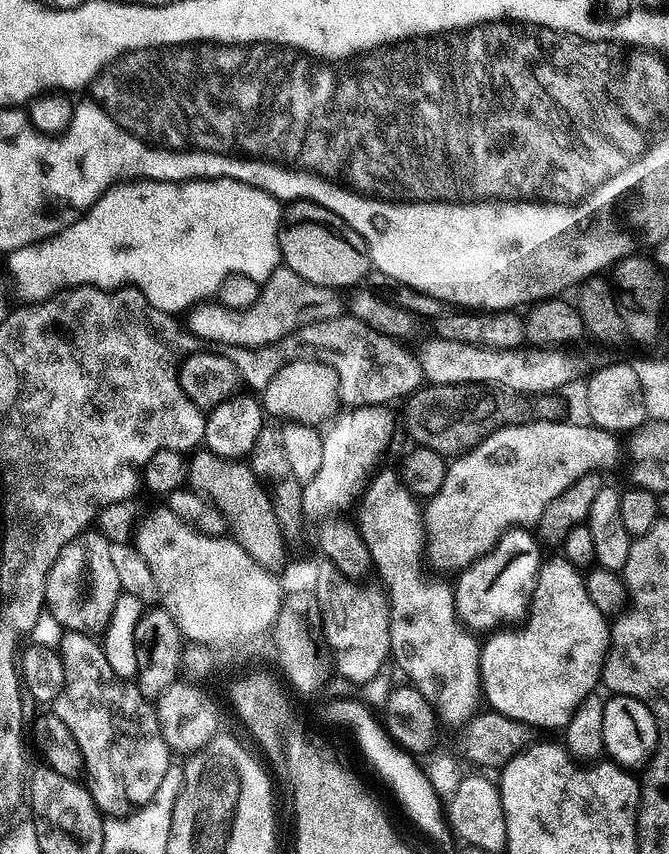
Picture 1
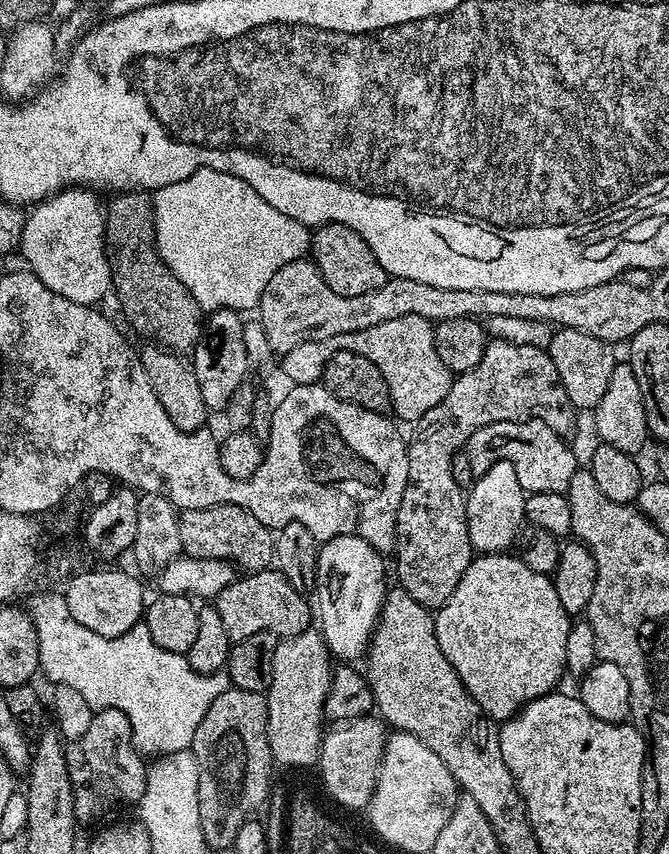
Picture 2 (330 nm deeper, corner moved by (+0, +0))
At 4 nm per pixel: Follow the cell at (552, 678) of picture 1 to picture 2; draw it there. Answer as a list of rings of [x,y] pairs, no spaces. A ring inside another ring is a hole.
[[[480,554],[466,566],[466,574],[458,578],[454,594],[435,613],[438,646],[446,654],[446,662],[454,666],[462,686],[478,702],[485,717],[496,722],[509,720],[532,700],[553,691],[566,672],[566,634],[573,621],[562,610],[558,590],[554,590],[551,575],[530,570],[516,554]]]

